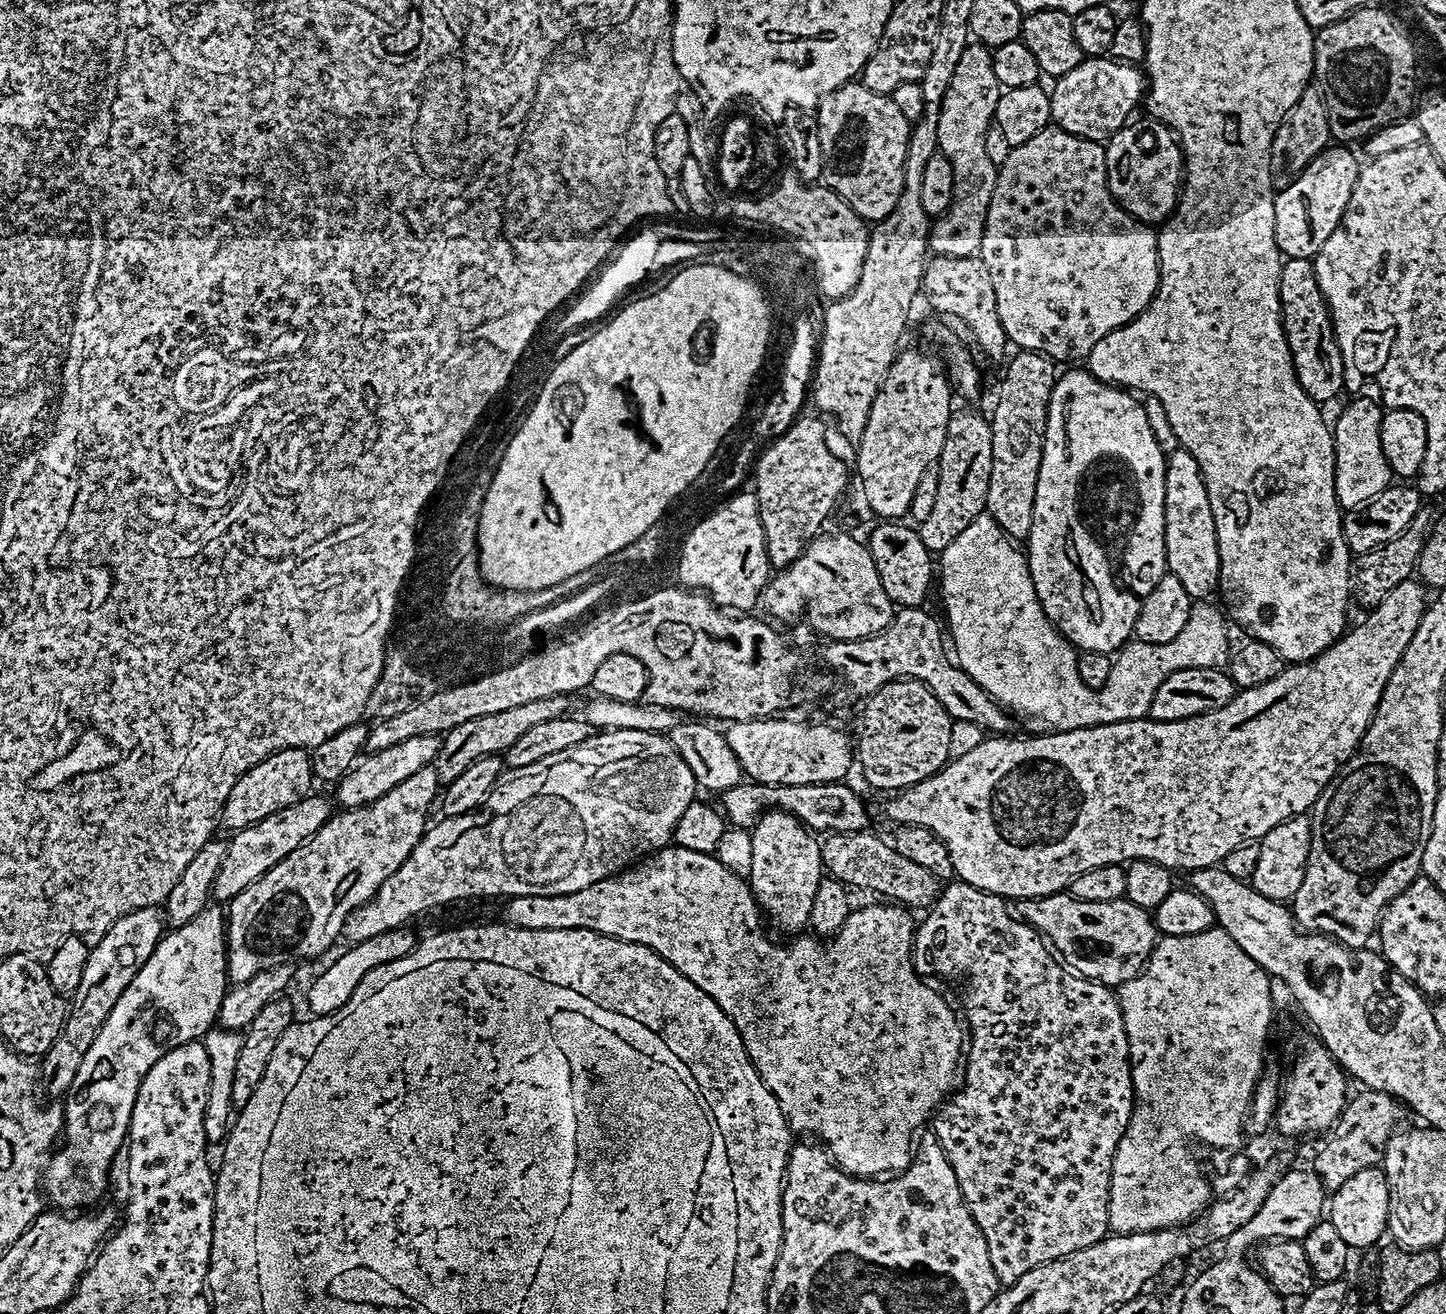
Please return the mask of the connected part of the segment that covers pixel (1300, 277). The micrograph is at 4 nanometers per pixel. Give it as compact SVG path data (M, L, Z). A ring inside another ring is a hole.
M1294 258L1285 259L1280 265L1280 320L1284 323L1284 337L1290 346L1290 354L1294 362L1294 370L1302 390L1317 404L1327 405L1327 400L1335 398L1339 392L1345 391L1344 363L1340 347L1336 341L1336 331L1332 328L1332 315L1328 313L1328 304L1324 300L1322 290L1318 286L1316 265L1312 260Z

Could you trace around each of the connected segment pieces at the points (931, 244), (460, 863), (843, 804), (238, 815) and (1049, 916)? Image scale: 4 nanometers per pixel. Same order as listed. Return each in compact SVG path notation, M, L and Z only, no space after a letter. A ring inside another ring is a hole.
M969 43L968 49L958 62L958 70L954 70L954 78L950 78L950 86L940 104L938 118L939 151L950 162L954 170L954 198L952 205L944 211L931 225L928 233L928 247L938 256L975 256L982 246L982 234L986 230L986 214L990 210L990 202L994 198L994 186L998 175L998 166L990 162L986 154L986 134L993 127L996 107L1000 101L1002 89L994 74L992 52L982 44Z
M581 746L576 760L556 758L551 762L533 764L519 774L512 774L509 780L501 779L491 795L475 811L440 818L436 825L433 823L420 837L416 849L406 858L406 862L402 862L402 866L398 866L398 870L394 870L394 874L382 882L372 899L348 917L344 923L343 939L357 944L366 938L374 938L374 934L407 925L412 922L408 920L415 916L431 908L440 908L443 904L452 904L455 900L472 900L475 896L508 898L574 894L574 890L586 890L586 886L594 886L594 882L605 880L608 868L600 868L600 864L592 864L592 860L588 860L588 852L580 848L580 844L584 844L584 836L580 836L584 828L580 828L580 820L576 820L576 816L564 816L564 804L560 804L559 796L576 796L576 792L572 792L576 784L594 786L594 782L604 780L604 776L608 776L608 768L616 764L620 755L616 750L600 750L588 759L588 746Z
M741 782L723 793L723 815L734 828L750 830L766 810L791 813L805 828L816 834L863 832L869 827L868 812L864 804L847 788L847 783L835 784L758 784Z
M283 748L281 752L275 752L273 756L258 762L258 766L236 780L234 790L230 790L224 808L220 811L219 823L231 830L249 828L262 818L303 800L313 791L312 784L314 777L309 753L302 748Z
M1062 891L1049 896L1036 896L1032 900L1017 900L1014 912L1048 941L1055 955L1071 971L1109 986L1119 986L1139 976L1158 939L1149 909L1134 906L1134 902L1127 898L1110 902L1082 902Z

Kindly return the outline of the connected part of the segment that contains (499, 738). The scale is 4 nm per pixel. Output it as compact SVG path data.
M551 695L535 702L526 702L523 706L516 706L511 710L504 710L499 714L483 715L482 718L470 719L469 722L456 726L441 739L439 754L434 761L434 767L441 785L447 786L456 780L464 770L482 757L499 755L508 750L518 738L527 734L530 729L556 721L562 716L569 715L572 708L571 695Z

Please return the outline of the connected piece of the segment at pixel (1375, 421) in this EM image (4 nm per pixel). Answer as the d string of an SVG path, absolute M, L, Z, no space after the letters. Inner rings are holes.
M1360 394L1345 406L1334 420L1336 457L1334 458L1334 490L1341 509L1351 510L1368 504L1393 483L1392 468L1386 462L1386 454L1380 441L1380 423L1384 420L1381 405L1375 399L1367 400Z

